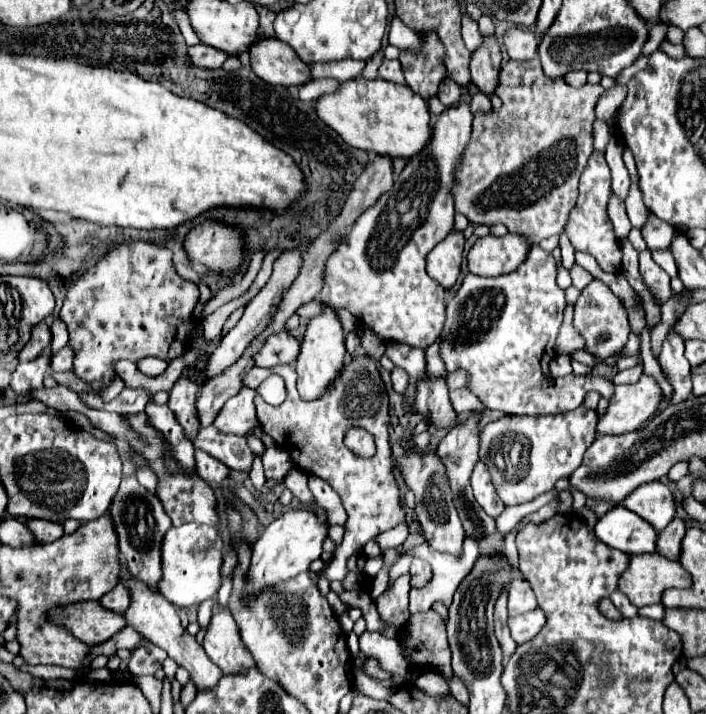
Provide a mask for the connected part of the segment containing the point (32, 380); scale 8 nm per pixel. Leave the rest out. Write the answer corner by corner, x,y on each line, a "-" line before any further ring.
46,348
46,352
42,352
42,358
18,364
18,368
12,374
10,388
20,398
28,398
34,390
44,388
42,378
44,378
44,372
48,372
48,364
50,364
50,348

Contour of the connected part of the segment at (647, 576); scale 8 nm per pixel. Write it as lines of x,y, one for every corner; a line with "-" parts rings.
632,554
626,572
620,574
622,578
618,580
618,590
628,596
628,600
642,608
648,604
658,604
660,596
666,588
688,588
690,586
690,574
680,566
676,560
668,560
660,554

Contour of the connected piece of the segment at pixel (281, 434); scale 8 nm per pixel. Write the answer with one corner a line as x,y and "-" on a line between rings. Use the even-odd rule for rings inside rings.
346,356
346,368
342,376
334,382
334,388
316,402
302,402
296,392
296,372
294,366
274,366
274,368
258,368
254,366
242,380
244,386
256,390
256,386
268,378
270,374
278,374
286,382
286,400
280,406
270,406
262,400
260,394
254,398
258,422
274,438
280,448
288,448
294,466
308,474
316,474
326,480
342,498
348,520
344,526
344,540
335,552
330,566
322,572
326,580
342,580
346,576
346,562
352,554
360,552
368,540
376,534
390,530
398,524
406,522
406,510
402,504
402,494
398,482
394,478
394,458
388,442
388,394
376,370
376,364
370,356
350,358
-
348,426
360,426
368,430
376,440
376,456
364,460
352,454
342,438

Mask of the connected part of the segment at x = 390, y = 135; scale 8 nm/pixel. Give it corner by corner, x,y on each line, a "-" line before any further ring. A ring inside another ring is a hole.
354,78
350,82
344,82
338,86
334,94
322,94
314,110
318,118
328,124
332,130
336,130
342,140
354,148
374,152
374,154
390,154
392,158
404,156
412,158
416,156
424,144
430,140
430,114
428,104
412,92
406,84
386,82
382,78
366,80
366,78
-
368,112
376,112
376,126
368,124

